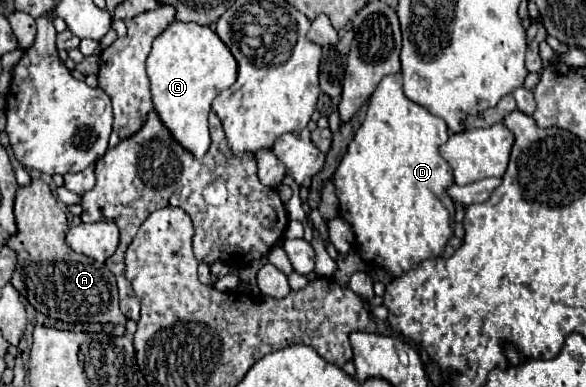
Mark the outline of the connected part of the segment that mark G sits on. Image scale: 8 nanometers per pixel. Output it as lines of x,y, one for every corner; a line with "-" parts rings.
171,23
155,41
147,57
153,105
161,123
175,141
193,157
203,157
209,149
209,111
213,99
237,79
237,63
225,43
209,27
197,23

